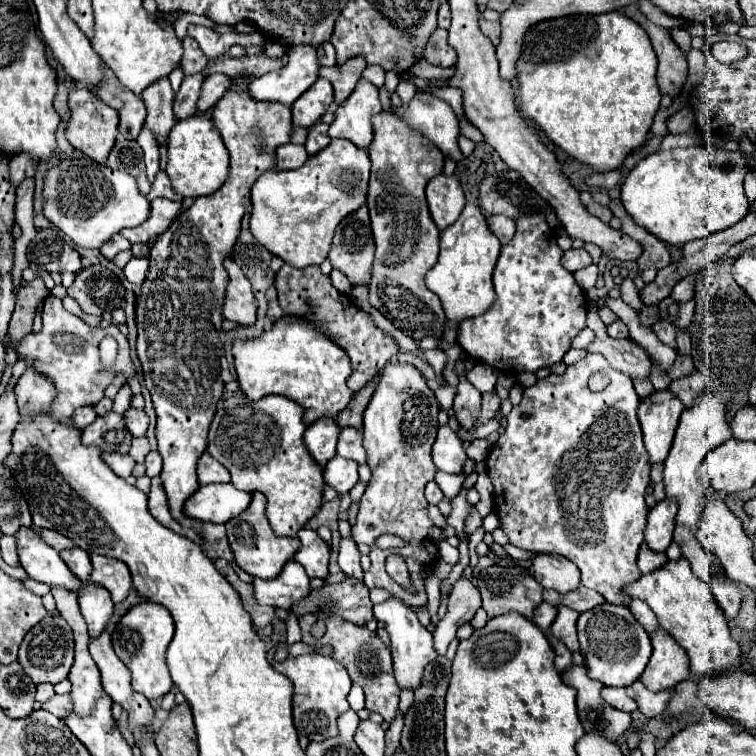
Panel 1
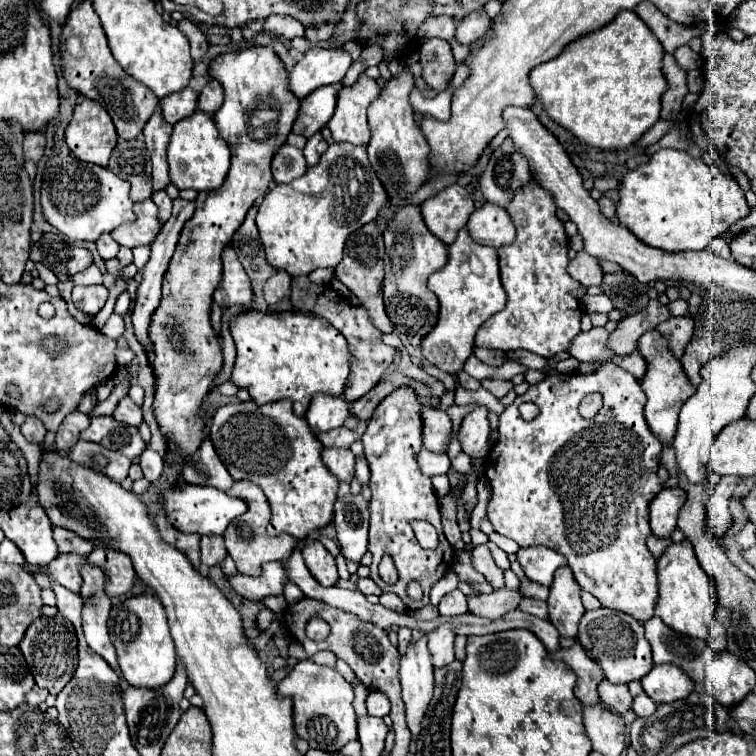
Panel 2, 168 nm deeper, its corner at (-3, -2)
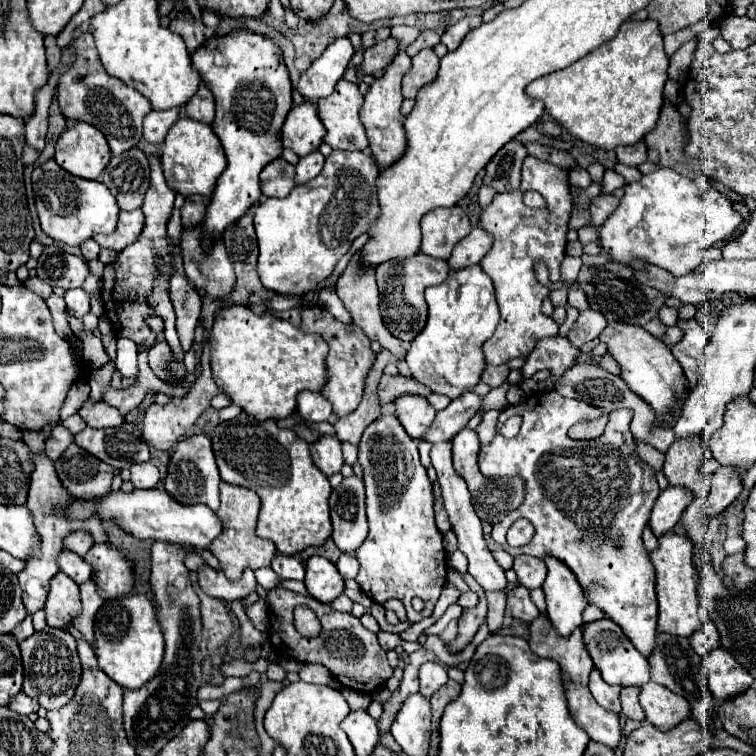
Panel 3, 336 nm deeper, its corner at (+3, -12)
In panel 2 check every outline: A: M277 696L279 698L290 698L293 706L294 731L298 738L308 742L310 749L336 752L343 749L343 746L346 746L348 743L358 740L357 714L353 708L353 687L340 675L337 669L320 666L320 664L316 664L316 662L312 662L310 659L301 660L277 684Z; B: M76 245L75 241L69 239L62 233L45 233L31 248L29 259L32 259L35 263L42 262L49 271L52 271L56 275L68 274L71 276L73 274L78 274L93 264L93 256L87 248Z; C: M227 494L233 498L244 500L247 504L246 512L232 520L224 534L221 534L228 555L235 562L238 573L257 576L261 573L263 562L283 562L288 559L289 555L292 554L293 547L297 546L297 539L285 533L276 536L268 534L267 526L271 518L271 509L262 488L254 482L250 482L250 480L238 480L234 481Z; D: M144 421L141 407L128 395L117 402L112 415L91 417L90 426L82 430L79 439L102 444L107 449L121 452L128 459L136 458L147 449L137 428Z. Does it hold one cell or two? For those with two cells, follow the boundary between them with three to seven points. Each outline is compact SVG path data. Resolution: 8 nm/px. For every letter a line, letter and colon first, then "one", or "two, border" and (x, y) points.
A: one
B: one
C: one
D: two, border (110, 415), (118, 421), (137, 426)

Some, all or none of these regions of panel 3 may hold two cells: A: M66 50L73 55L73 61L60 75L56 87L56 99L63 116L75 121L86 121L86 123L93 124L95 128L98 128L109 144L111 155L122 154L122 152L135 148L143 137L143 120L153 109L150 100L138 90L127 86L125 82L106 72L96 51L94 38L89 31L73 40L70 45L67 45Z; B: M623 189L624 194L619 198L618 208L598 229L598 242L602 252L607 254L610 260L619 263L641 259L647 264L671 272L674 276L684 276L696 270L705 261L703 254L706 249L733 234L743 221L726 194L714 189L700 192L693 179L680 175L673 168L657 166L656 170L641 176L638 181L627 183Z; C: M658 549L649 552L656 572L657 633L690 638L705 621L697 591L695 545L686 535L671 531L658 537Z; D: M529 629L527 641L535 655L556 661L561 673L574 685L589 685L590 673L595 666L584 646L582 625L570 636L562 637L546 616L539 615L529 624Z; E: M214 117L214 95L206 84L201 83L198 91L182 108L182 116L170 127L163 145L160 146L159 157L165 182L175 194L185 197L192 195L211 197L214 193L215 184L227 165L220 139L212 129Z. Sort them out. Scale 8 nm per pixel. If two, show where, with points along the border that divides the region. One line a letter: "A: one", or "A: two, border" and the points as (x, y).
A: one
B: one
C: one
D: one
E: two, border (182, 115), (184, 114), (191, 119), (210, 125)

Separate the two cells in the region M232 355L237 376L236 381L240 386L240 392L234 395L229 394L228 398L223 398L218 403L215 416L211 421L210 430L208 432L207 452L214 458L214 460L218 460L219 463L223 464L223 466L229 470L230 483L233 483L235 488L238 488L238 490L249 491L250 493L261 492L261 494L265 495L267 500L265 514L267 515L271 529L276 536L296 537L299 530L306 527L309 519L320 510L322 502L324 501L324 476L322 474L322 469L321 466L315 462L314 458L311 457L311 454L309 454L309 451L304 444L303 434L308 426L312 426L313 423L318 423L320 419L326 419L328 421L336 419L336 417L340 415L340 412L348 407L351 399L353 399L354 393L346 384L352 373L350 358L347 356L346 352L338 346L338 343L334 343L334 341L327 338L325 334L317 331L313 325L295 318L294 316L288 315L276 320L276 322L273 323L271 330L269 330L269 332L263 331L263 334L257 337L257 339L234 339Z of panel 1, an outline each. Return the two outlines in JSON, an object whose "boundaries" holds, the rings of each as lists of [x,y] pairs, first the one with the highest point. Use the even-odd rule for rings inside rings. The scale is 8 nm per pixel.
{"boundaries":[[[[285,315],[276,320],[271,330],[263,331],[263,334],[257,339],[234,339],[232,355],[237,376],[236,381],[242,395],[254,401],[271,394],[285,396],[303,408],[305,425],[312,426],[320,419],[328,421],[336,419],[353,399],[354,393],[346,384],[352,373],[349,356],[338,346],[338,343],[334,343],[325,334],[317,331],[313,325],[294,316]]],[[[241,392],[237,394],[229,394],[229,397],[226,399],[221,399],[218,403],[218,407],[211,421],[210,430],[208,432],[208,445],[207,452],[208,454],[214,458],[214,460],[218,460],[219,463],[223,464],[227,470],[230,472],[230,483],[233,483],[235,488],[238,490],[253,492],[261,492],[261,494],[265,495],[267,500],[265,514],[267,515],[269,524],[271,525],[271,529],[276,534],[276,536],[281,537],[296,537],[299,533],[299,530],[302,530],[304,527],[308,525],[308,521],[313,515],[315,515],[322,505],[324,501],[323,498],[323,485],[324,485],[324,476],[322,474],[322,469],[317,462],[315,462],[314,458],[311,457],[309,451],[307,450],[304,444],[304,432],[308,425],[304,423],[303,417],[303,408],[293,402],[293,400],[289,400],[289,398],[285,398],[285,396],[279,395],[269,395],[261,398],[260,400],[254,401],[249,400],[247,396],[242,395]]]]}

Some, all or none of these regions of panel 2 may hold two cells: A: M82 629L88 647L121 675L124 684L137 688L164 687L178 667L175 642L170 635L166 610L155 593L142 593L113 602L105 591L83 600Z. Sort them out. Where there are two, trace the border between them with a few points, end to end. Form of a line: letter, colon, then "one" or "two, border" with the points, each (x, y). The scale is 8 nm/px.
A: two, border (112, 601), (106, 627), (121, 674)

